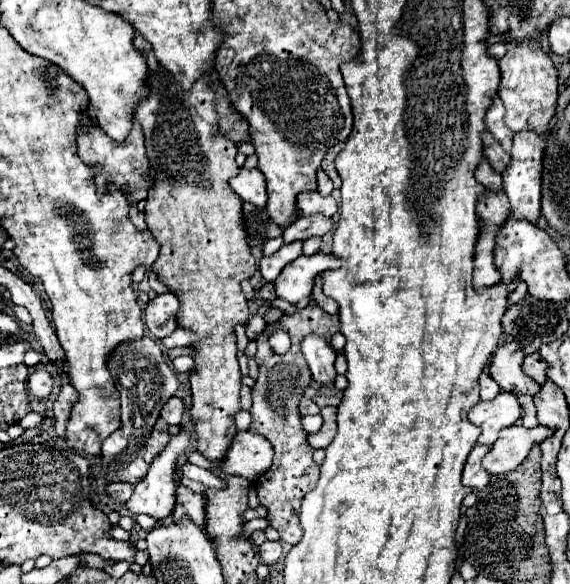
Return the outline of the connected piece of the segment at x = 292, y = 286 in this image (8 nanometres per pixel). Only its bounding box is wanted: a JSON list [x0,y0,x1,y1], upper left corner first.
[274,253,340,303]

